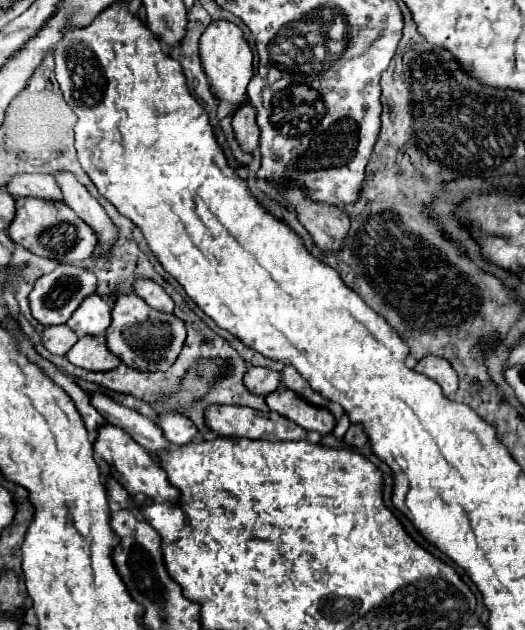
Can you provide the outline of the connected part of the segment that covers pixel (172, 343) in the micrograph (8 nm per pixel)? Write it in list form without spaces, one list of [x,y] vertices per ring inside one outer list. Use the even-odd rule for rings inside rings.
[[[129,293],[117,297],[111,311],[111,325],[105,331],[105,339],[109,351],[115,353],[125,365],[149,371],[167,371],[181,351],[181,345],[185,341],[185,327],[175,315],[153,311],[141,297]]]

